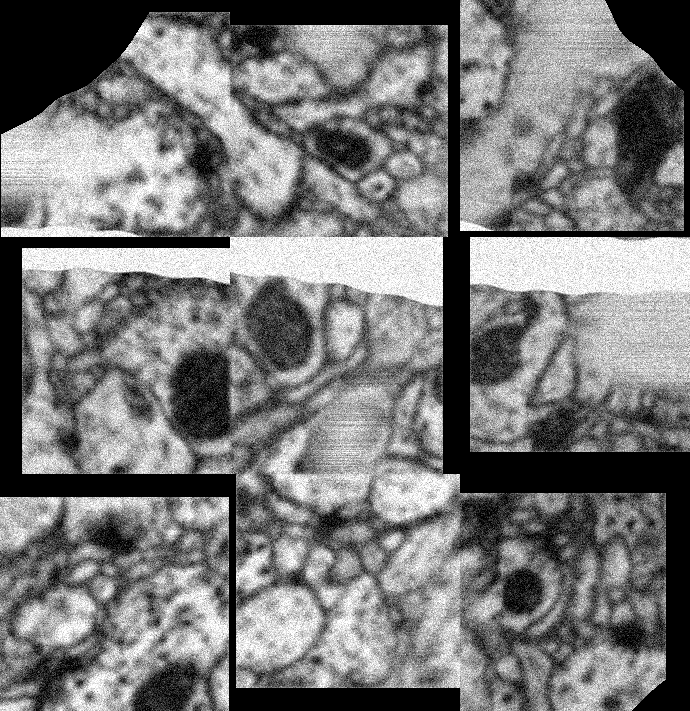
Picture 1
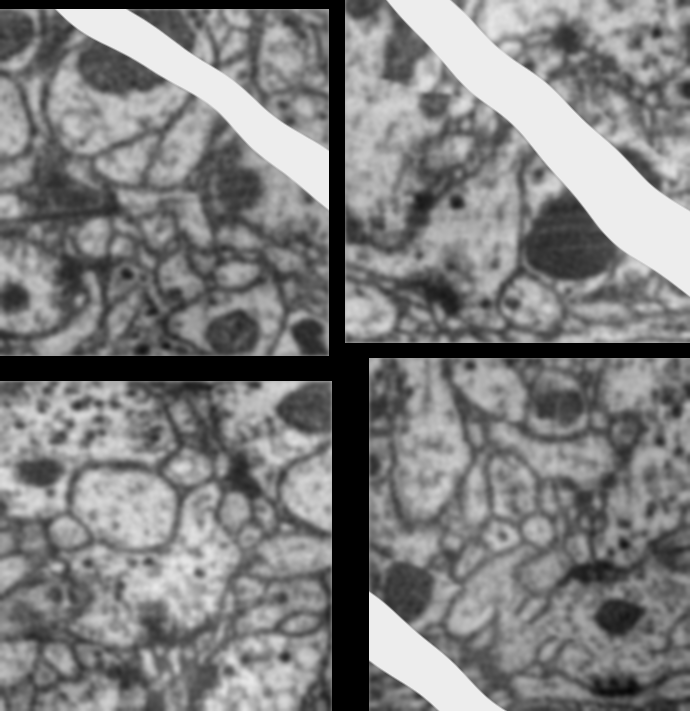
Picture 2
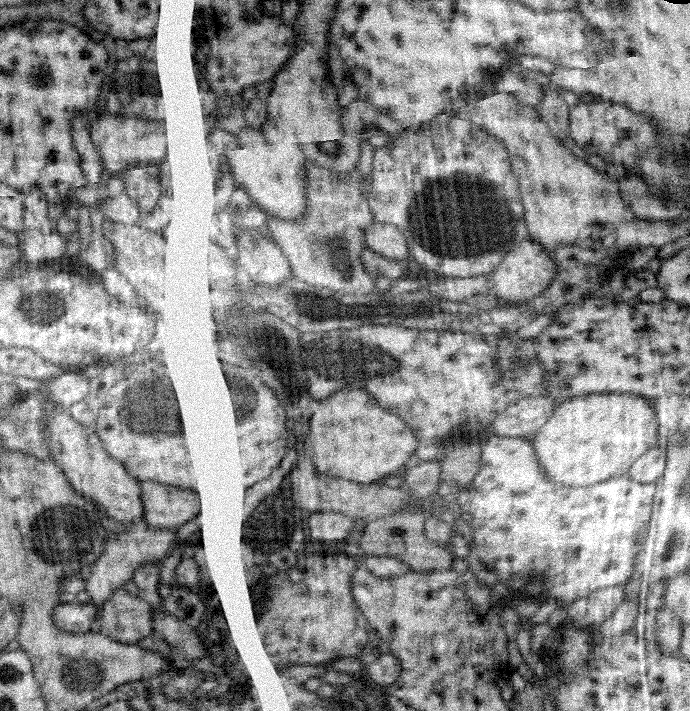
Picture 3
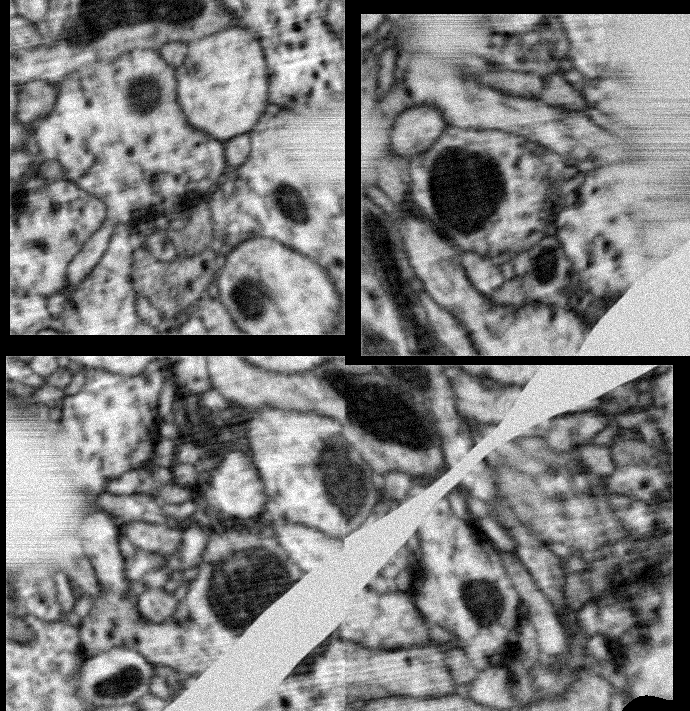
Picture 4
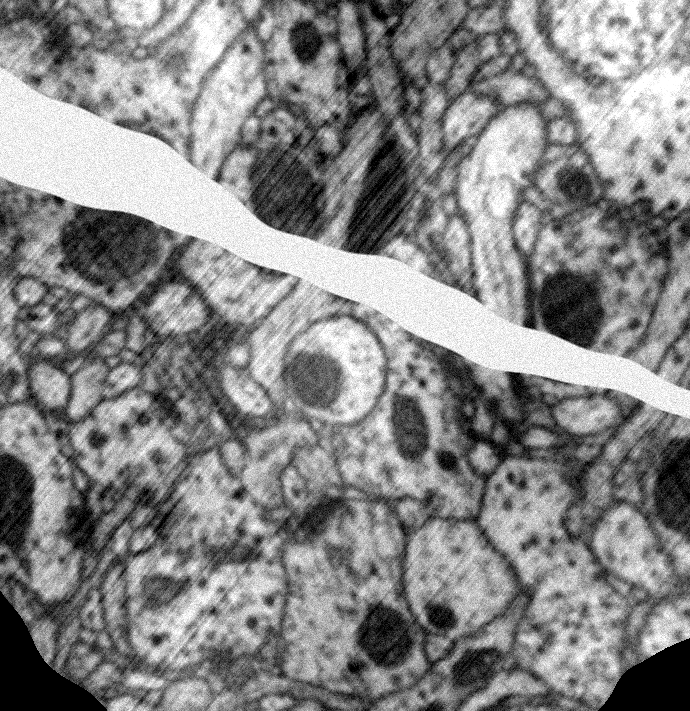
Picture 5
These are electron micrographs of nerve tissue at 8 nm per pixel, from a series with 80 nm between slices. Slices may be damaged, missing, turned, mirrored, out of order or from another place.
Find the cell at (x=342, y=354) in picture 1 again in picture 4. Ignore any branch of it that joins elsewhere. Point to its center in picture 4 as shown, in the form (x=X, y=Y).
(x=502, y=407)

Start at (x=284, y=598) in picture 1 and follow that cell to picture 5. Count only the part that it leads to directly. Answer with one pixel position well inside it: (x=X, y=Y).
(x=451, y=581)

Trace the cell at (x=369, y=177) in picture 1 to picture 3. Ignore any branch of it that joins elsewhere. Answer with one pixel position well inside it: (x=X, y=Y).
(x=166, y=209)

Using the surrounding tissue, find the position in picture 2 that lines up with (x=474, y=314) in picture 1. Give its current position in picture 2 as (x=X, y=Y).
(x=543, y=683)

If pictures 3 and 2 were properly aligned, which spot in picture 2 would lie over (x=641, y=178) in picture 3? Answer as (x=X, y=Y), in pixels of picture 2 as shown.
(x=411, y=209)

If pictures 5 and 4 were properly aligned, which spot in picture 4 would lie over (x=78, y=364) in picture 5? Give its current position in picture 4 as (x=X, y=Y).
(x=128, y=528)

